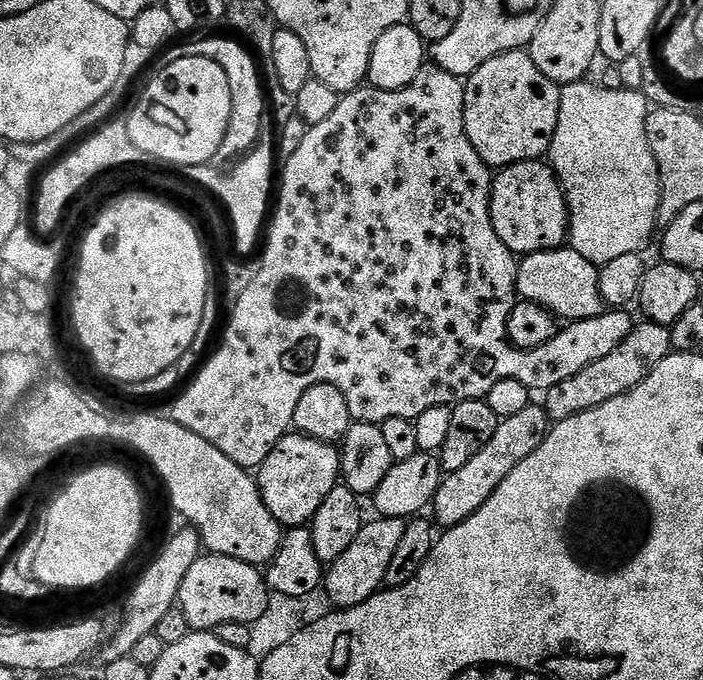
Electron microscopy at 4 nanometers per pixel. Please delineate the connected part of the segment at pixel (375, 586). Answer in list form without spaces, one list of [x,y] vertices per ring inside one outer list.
[[[395,516],[369,519],[358,530],[358,538],[347,548],[346,554],[338,558],[327,569],[323,589],[328,592],[337,609],[353,608],[362,602],[373,599],[385,587],[384,579],[391,565],[391,559],[402,540],[405,521]]]

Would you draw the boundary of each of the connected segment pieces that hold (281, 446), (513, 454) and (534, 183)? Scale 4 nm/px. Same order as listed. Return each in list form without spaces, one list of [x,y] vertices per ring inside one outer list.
[[[289,434],[279,440],[266,462],[258,469],[258,483],[262,498],[266,502],[266,510],[270,510],[270,514],[274,514],[276,521],[285,529],[311,525],[314,514],[318,514],[318,506],[326,502],[326,494],[337,488],[340,479],[339,451],[333,445],[323,444],[320,440],[299,434]]]
[[[536,402],[528,404],[526,410],[501,420],[498,430],[494,430],[494,438],[490,438],[490,442],[486,442],[486,446],[482,446],[482,450],[478,450],[478,454],[474,454],[474,458],[470,458],[470,462],[462,466],[462,470],[454,470],[441,479],[432,503],[435,523],[447,530],[466,522],[466,518],[473,516],[488,501],[490,494],[494,494],[494,490],[502,486],[514,466],[530,458],[530,454],[534,454],[534,450],[542,446],[549,431],[548,412]]]
[[[527,160],[499,169],[492,181],[490,218],[494,234],[517,257],[561,247],[568,240],[568,198],[551,163]]]

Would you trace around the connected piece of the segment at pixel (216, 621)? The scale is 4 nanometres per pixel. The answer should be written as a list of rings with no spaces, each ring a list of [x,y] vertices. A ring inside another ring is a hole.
[[[201,554],[182,581],[178,607],[186,616],[189,629],[212,632],[222,622],[253,624],[266,614],[269,595],[270,589],[257,565],[229,556]]]

